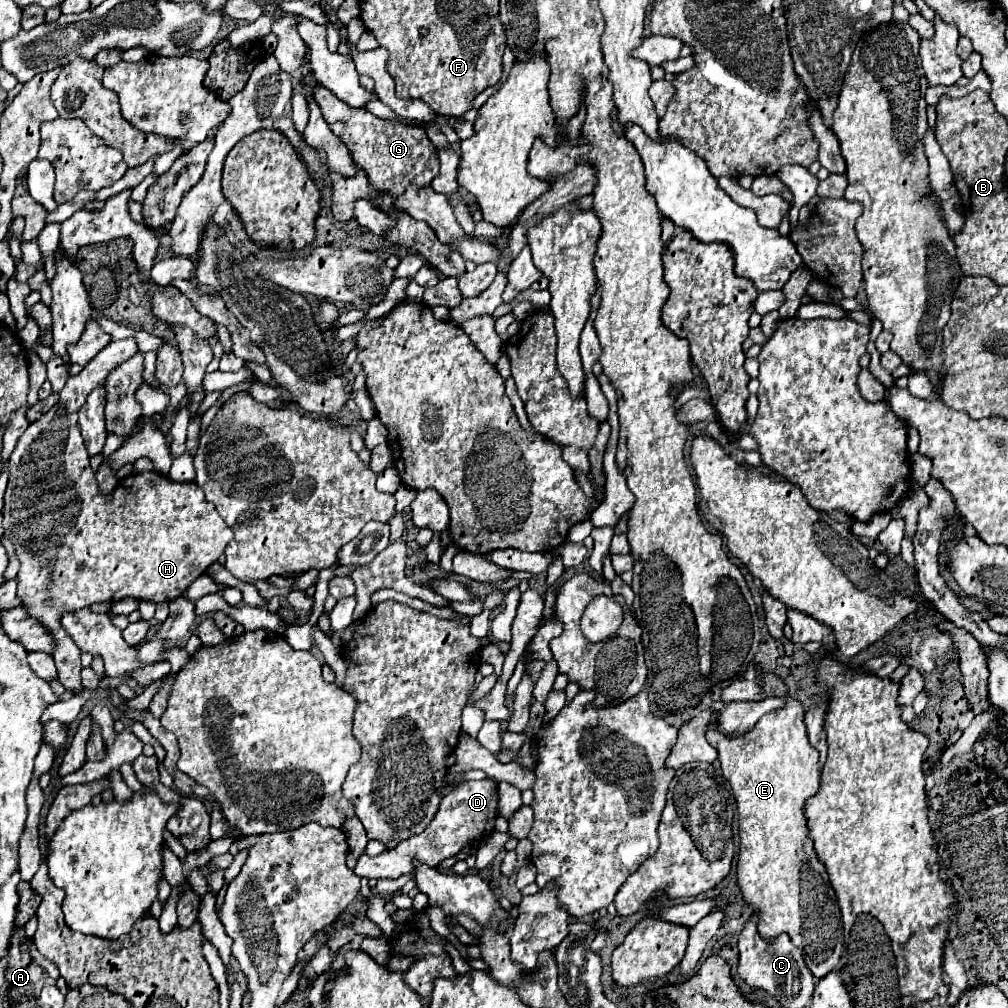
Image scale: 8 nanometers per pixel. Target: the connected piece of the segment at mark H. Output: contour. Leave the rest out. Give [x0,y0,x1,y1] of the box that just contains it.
[2,337,234,693]

